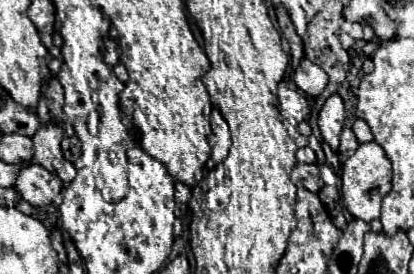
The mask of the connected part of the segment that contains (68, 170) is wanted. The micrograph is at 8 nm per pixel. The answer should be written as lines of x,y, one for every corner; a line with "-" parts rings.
42,126
34,136
34,162
44,166
48,172
56,174
64,184
72,182
76,176
76,166
68,160
64,160
62,156
62,148
60,148
60,140
64,136
64,128
62,126

